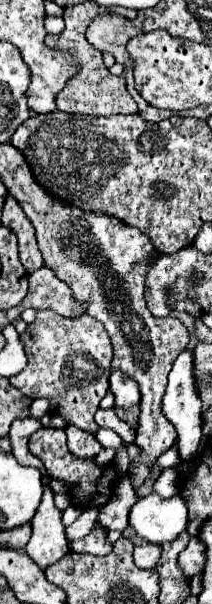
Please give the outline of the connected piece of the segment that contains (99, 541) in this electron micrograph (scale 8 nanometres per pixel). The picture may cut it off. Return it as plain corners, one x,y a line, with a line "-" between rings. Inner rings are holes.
104,527
94,529
94,533
90,533
90,537
84,537
84,539
80,539
80,541
72,541
70,547
72,547
72,551
76,551
76,553
106,555
106,553
110,553
112,545
106,543
104,535
106,535
106,529
104,529

